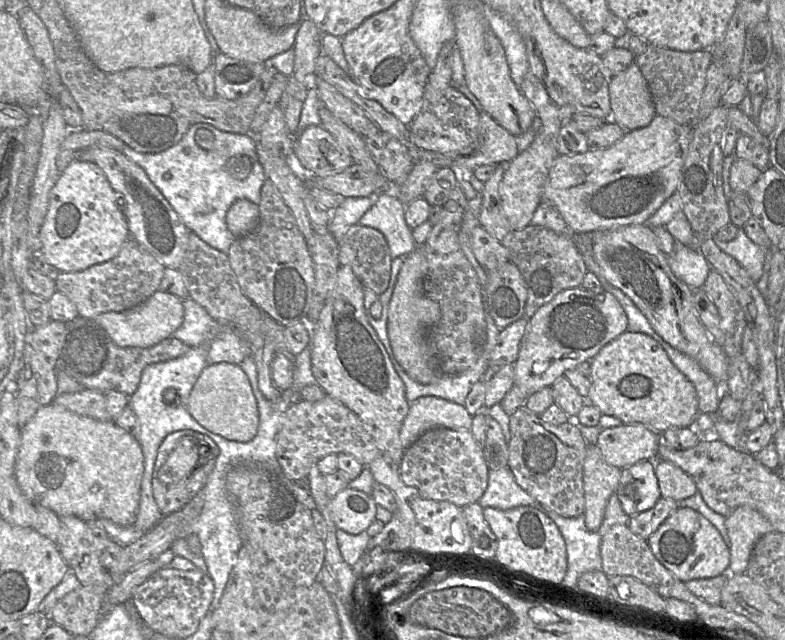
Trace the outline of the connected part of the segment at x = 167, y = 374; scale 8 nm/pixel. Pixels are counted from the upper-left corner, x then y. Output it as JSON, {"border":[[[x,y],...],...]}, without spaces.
{"border":[[[208,346],[190,347],[182,356],[172,360],[149,364],[143,371],[137,390],[130,396],[129,406],[137,417],[133,434],[139,442],[144,456],[144,471],[140,487],[140,501],[134,527],[146,533],[155,527],[164,515],[159,510],[152,492],[152,479],[158,448],[163,439],[171,432],[191,429],[209,437],[217,444],[215,433],[197,425],[187,415],[190,393],[199,375],[206,365]]]}

